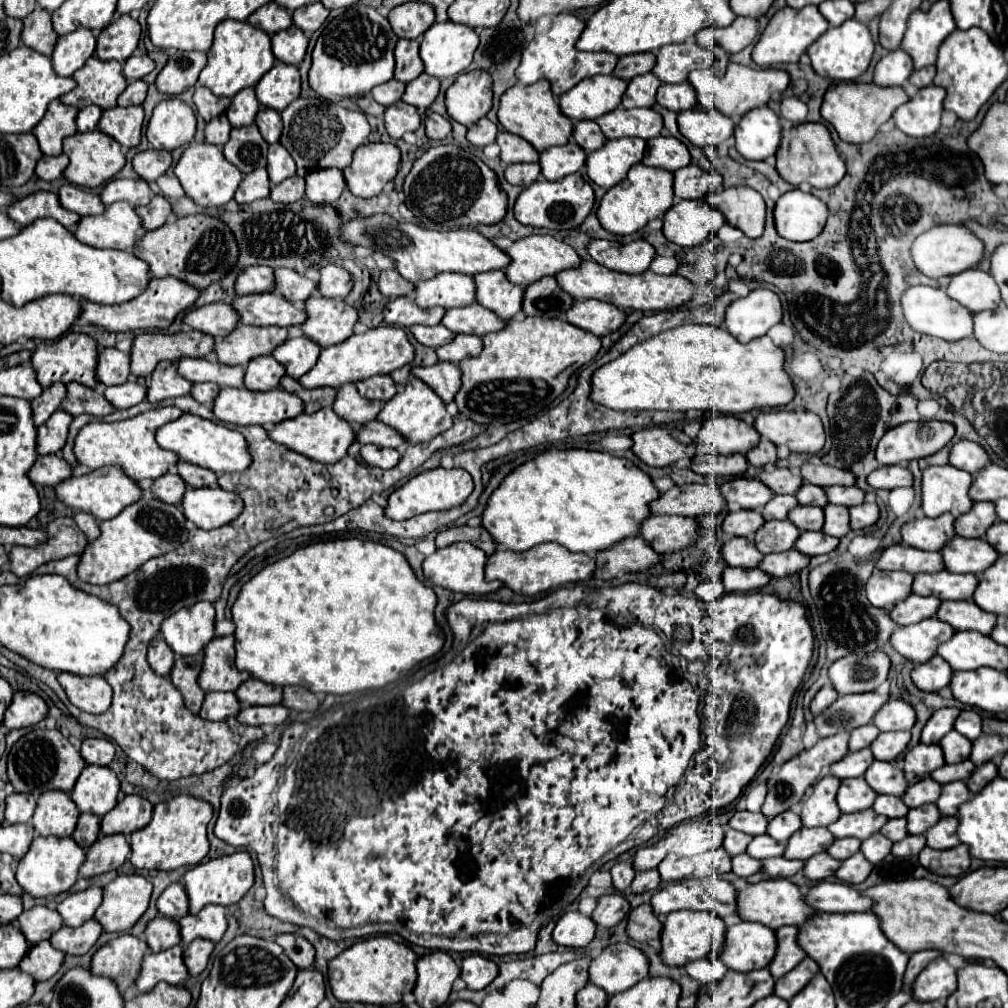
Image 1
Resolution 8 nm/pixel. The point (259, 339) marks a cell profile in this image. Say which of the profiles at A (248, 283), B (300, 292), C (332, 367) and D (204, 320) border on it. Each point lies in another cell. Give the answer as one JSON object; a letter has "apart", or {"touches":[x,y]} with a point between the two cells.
{"A":"apart","B":"apart","C":"apart","D":{"touches":[229,333]}}

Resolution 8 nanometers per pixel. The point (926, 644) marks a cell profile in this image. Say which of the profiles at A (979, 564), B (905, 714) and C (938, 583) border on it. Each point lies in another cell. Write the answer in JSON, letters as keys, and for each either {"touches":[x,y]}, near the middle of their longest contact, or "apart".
{"A":"apart","B":"apart","C":"apart"}

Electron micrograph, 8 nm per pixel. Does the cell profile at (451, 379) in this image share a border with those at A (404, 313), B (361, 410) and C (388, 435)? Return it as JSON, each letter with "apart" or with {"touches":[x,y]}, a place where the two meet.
{"A":"apart","B":"apart","C":"apart"}

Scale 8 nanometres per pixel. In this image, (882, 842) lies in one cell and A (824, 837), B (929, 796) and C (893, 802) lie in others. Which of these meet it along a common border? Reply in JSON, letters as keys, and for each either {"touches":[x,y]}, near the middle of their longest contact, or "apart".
{"A":"apart","B":"apart","C":"apart"}

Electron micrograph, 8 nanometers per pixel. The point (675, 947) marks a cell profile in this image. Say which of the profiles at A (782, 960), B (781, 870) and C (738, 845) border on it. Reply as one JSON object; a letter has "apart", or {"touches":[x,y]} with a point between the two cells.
{"A":"apart","B":"apart","C":"apart"}

